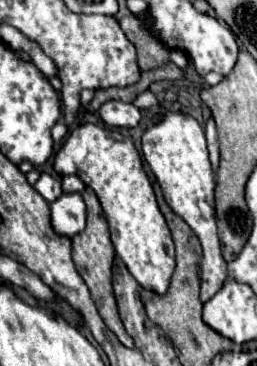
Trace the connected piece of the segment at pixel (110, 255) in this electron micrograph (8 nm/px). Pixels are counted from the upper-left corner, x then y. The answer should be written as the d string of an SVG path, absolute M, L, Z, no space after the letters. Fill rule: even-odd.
M86 187L82 191L82 197L86 201L86 207L88 207L88 223L86 223L86 229L78 235L72 237L72 259L74 259L74 265L78 269L78 273L82 275L82 279L86 281L90 293L92 293L92 299L94 303L98 305L98 311L106 323L106 327L120 339L122 345L126 347L134 347L134 341L132 337L126 333L120 317L118 317L118 307L116 307L116 297L114 297L114 291L112 291L112 259L114 259L114 247L110 243L110 233L108 233L108 225L106 225L106 217L102 213L102 207L100 207L100 201L96 197L96 193Z

